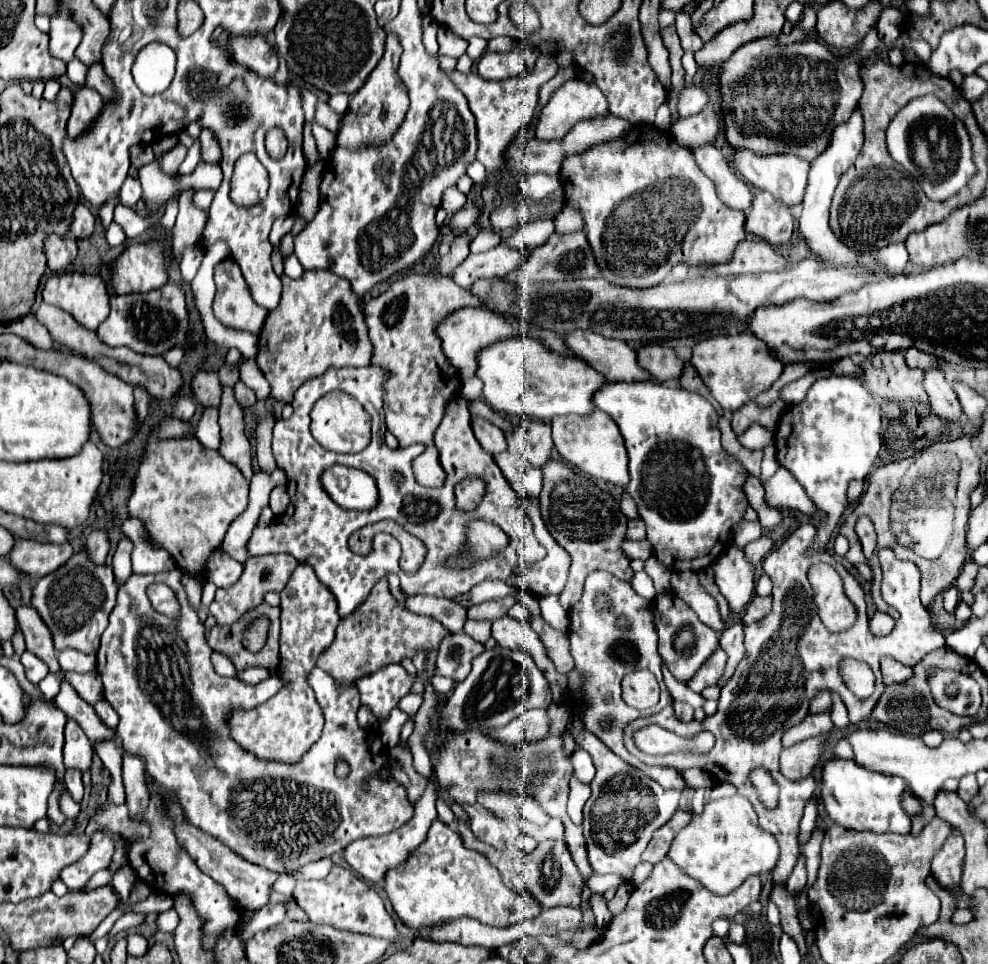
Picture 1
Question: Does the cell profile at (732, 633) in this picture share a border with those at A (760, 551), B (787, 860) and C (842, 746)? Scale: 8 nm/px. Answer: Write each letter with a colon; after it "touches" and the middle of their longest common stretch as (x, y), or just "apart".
A: apart
B: touches (741, 659)
C: apart

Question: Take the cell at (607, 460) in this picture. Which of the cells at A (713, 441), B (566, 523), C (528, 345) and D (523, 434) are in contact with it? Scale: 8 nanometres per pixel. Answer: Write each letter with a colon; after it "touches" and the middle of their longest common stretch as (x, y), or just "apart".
A: touches (623, 438)
B: touches (576, 468)
C: touches (573, 414)
D: touches (551, 435)

